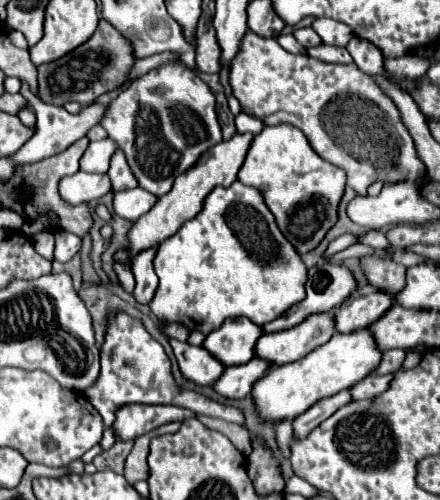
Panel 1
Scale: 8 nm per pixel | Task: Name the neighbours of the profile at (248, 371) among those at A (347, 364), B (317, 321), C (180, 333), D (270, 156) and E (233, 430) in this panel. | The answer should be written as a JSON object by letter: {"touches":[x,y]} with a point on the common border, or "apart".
{"A":{"touches":[260,379]},"B":{"touches":[264,359]},"C":"apart","D":"apart","E":"apart"}

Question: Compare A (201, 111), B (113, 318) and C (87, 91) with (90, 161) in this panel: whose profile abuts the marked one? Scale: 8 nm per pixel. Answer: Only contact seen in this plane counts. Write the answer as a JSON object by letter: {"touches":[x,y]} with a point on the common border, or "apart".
{"A":{"touches":[114,142]},"B":"apart","C":"apart"}

